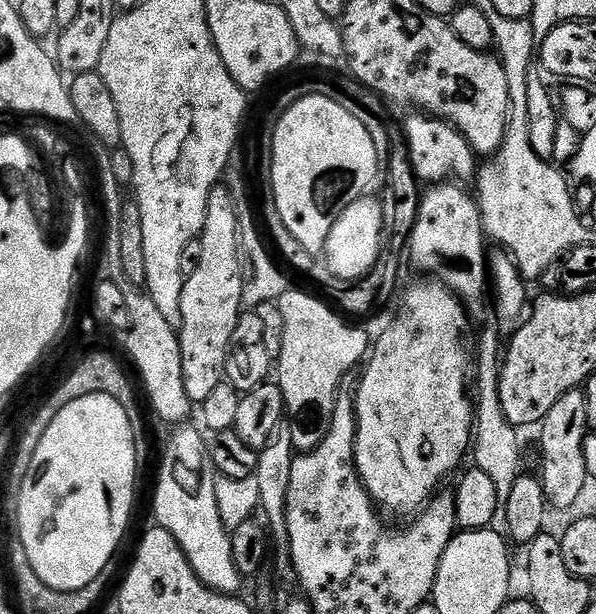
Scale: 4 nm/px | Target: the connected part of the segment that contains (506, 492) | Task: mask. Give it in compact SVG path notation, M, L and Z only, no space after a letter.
M490 322L479 332L479 356L477 352L477 363L473 368L473 388L477 393L477 399L474 401L475 406L475 427L473 429L473 456L475 452L474 467L485 470L485 474L489 474L489 478L497 489L497 507L496 513L490 522L490 528L495 533L499 533L506 537L508 535L508 522L506 521L506 503L509 502L510 491L513 490L513 482L521 474L519 468L519 432L520 429L509 422L509 418L505 418L505 410L501 410L501 394L499 393L500 370L501 363L501 340L499 344L499 336L501 337L501 329L498 323Z

